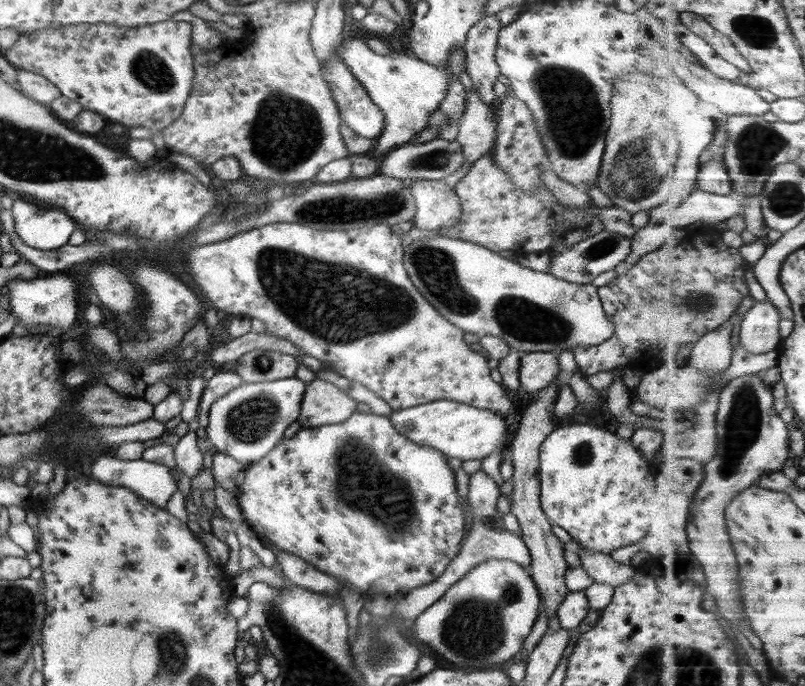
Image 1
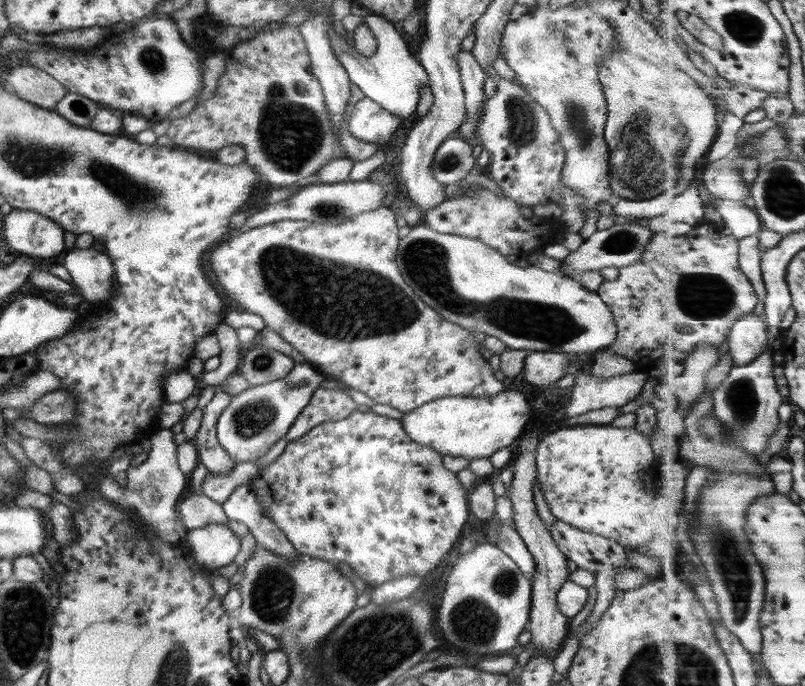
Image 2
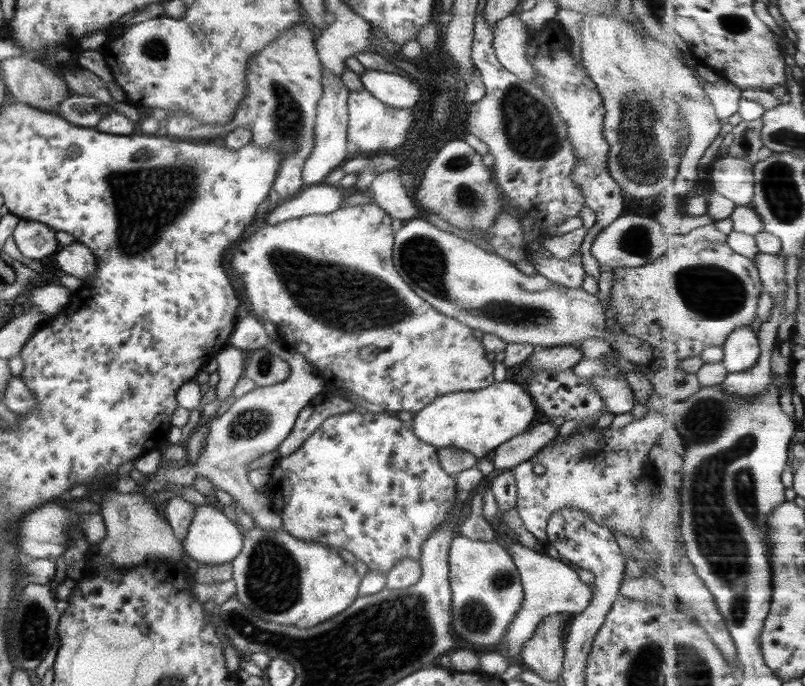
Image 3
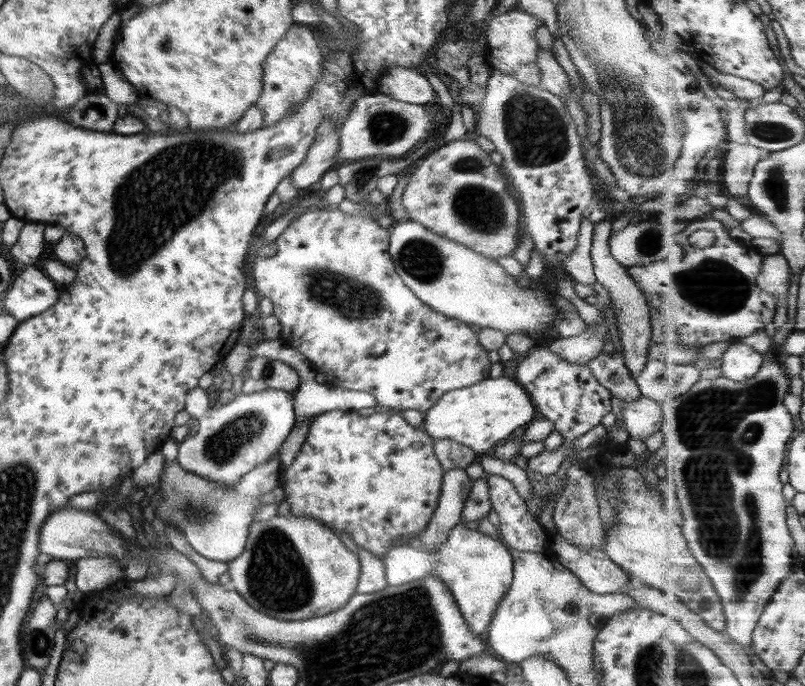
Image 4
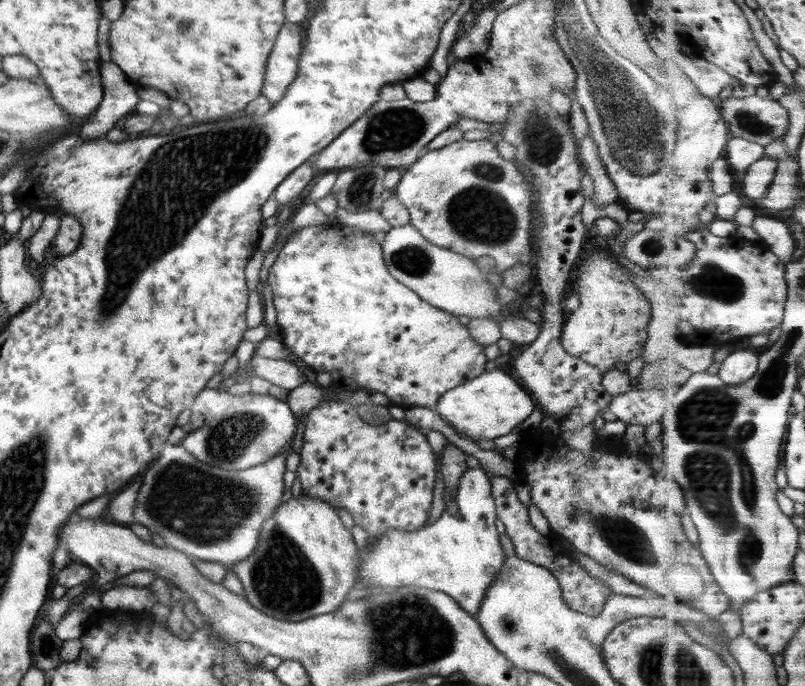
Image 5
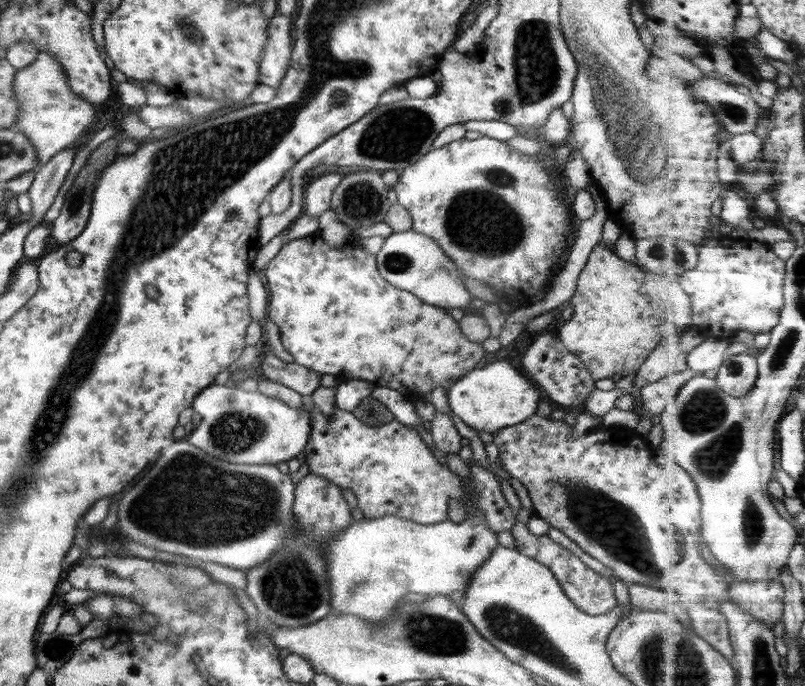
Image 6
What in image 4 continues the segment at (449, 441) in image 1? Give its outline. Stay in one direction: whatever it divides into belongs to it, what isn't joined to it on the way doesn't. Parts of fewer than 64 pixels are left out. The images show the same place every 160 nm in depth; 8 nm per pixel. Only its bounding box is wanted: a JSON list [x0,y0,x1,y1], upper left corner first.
[421,376,536,454]

